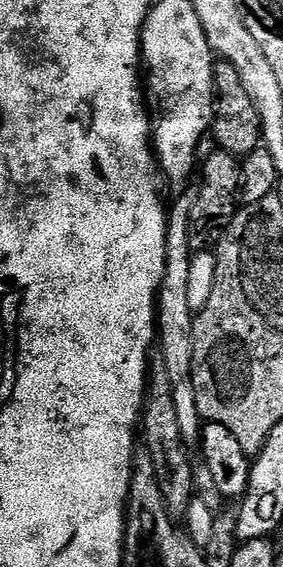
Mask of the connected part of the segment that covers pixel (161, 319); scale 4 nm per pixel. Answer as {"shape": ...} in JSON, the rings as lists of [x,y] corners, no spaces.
{"shape":[[[186,205],[171,207],[168,215],[166,236],[166,272],[156,296],[156,324],[158,348],[162,350],[162,361],[170,372],[170,384],[174,387],[174,405],[178,411],[178,425],[182,428],[182,440],[189,444],[199,443],[202,419],[198,412],[198,400],[194,400],[194,312],[189,303],[189,273],[194,251],[190,246],[192,212]]]}

